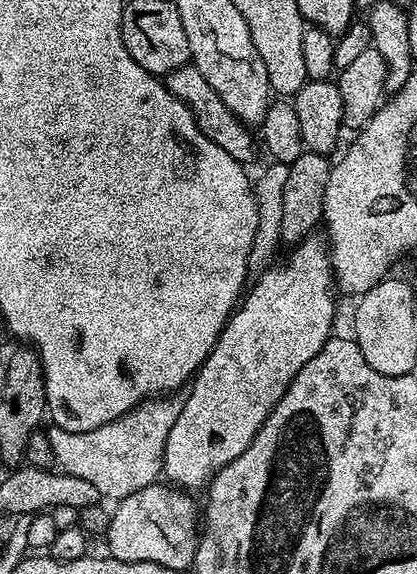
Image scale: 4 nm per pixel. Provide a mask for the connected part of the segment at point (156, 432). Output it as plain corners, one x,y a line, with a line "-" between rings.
157,396
140,403
110,424
102,424
102,428
94,428
90,432
75,434
66,432
66,428
49,425
46,433
50,448
54,448
56,466
63,473
79,476
94,484
104,500
119,500
138,492
138,488
146,488
161,477
166,436
170,436
170,428
174,428
174,420
178,420
180,404
179,397

